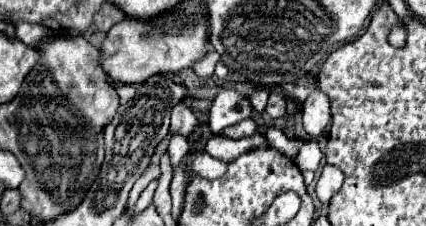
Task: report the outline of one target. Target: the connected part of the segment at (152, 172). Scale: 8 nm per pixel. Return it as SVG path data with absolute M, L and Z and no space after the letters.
M149 165L147 167L147 171L137 179L137 183L133 185L133 189L131 189L131 193L129 193L129 203L127 203L127 207L133 207L135 205L135 201L139 199L139 195L141 195L141 191L153 181L153 179L157 179L161 175L161 171L159 171L159 165Z

